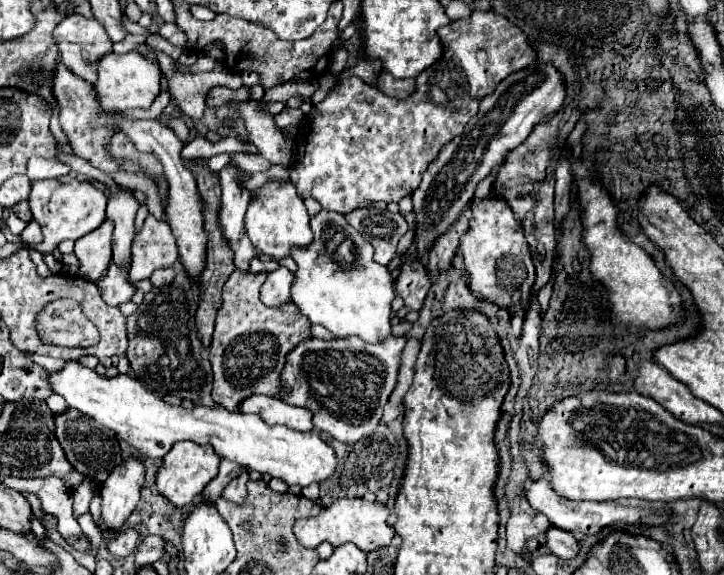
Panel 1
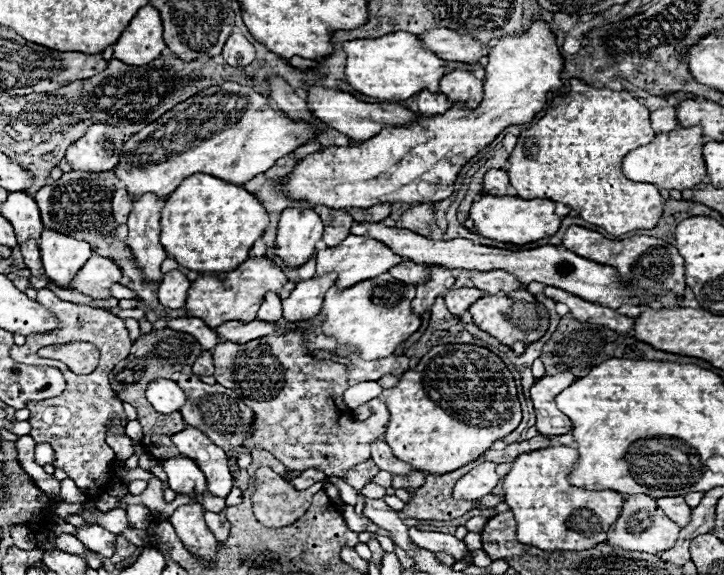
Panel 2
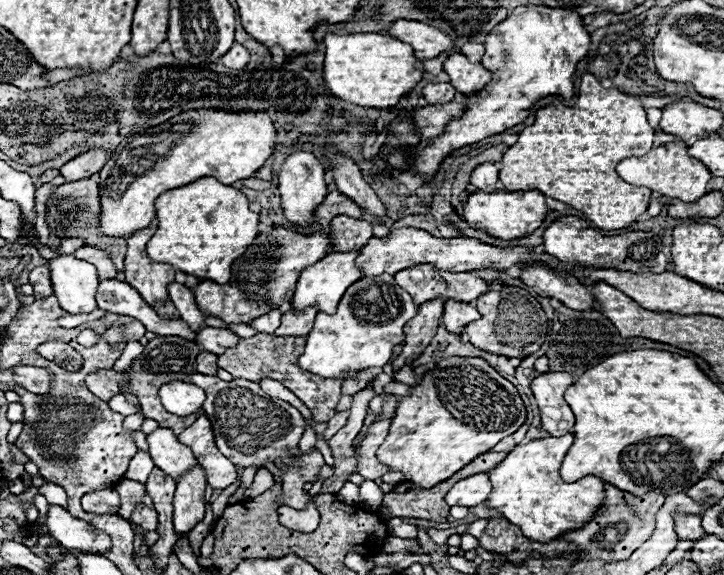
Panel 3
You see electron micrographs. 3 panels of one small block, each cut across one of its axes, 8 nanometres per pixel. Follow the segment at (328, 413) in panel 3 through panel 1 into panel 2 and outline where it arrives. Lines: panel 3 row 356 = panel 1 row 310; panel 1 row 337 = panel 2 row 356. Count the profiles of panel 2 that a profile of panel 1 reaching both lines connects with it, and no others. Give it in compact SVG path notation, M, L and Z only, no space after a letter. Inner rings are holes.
M290 330L282 336L262 336L254 342L246 342L246 346L238 346L234 342L222 342L214 348L214 378L218 384L232 388L240 398L244 398L246 406L250 406L256 414L256 422L252 426L252 436L244 440L244 446L256 450L272 452L290 472L304 472L308 468L322 468L328 476L342 478L350 466L364 462L370 458L370 442L386 432L386 424L390 412L386 402L378 398L372 399L367 404L372 409L372 414L364 422L354 422L348 406L342 402L342 394L348 388L346 380L346 366L332 360L314 360L308 354L304 344L302 330Z

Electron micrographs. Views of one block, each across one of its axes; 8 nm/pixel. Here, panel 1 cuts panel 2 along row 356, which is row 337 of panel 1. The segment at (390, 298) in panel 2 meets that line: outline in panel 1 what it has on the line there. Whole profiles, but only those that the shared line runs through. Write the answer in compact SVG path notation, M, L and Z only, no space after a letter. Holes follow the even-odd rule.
M320 210L310 218L310 228L314 232L314 242L310 246L294 246L292 258L298 266L294 272L292 300L298 310L312 322L328 328L334 336L360 336L366 342L380 342L390 334L390 304L394 300L394 284L386 266L374 262L372 246L366 242L342 214L332 210Z

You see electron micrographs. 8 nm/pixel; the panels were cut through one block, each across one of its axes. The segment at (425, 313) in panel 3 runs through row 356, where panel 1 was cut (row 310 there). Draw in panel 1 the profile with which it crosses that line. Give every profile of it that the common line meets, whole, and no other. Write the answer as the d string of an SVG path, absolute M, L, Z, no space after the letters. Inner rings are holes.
M418 260L402 264L396 276L396 294L404 300L404 306L396 312L396 316L402 320L406 312L420 310L430 286L432 280L428 276L428 270Z

